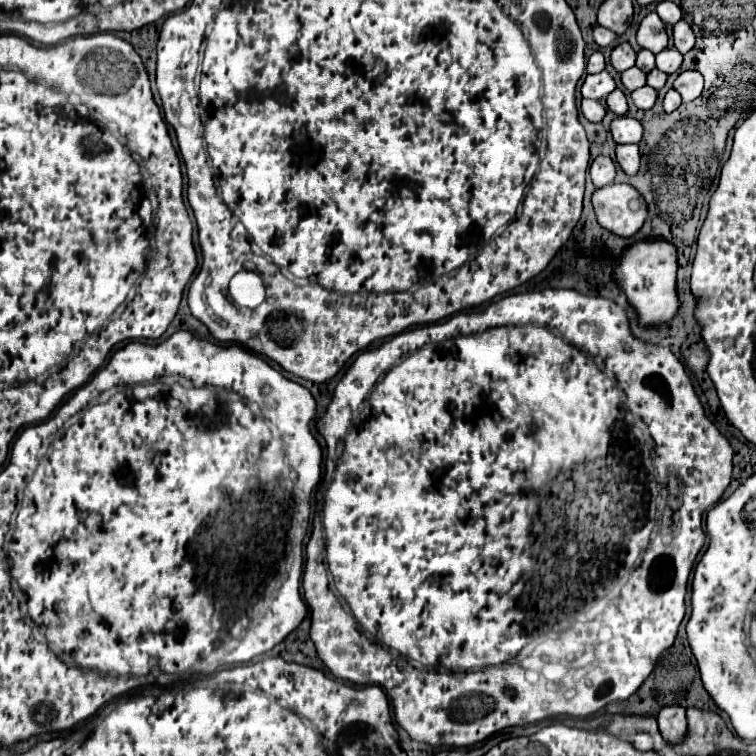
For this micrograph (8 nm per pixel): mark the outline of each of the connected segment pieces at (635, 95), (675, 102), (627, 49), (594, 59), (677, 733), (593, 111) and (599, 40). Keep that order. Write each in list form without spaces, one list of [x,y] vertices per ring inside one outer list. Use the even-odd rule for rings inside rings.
[[[642,86],[642,88],[632,92],[632,100],[640,110],[650,110],[654,106],[654,102],[656,102],[656,96],[658,96],[658,92],[654,88],[650,88],[650,86]]]
[[[668,90],[666,96],[664,96],[664,100],[662,100],[662,106],[664,106],[666,112],[674,112],[680,106],[680,102],[682,102],[680,94],[676,90]]]
[[[622,42],[618,44],[614,50],[612,50],[612,58],[610,58],[612,66],[616,72],[624,72],[626,68],[632,68],[634,62],[636,62],[636,52],[632,50],[632,46],[628,42]]]
[[[594,52],[590,58],[588,58],[588,66],[586,66],[588,74],[596,74],[596,72],[602,72],[604,70],[604,56],[602,52]]]
[[[664,706],[658,714],[658,726],[668,742],[678,742],[686,734],[686,710],[682,706]]]
[[[586,98],[582,100],[580,110],[582,110],[584,118],[590,120],[590,122],[602,122],[602,118],[604,118],[604,114],[606,114],[602,102],[598,102],[598,100],[586,100]]]
[[[596,26],[596,28],[594,28],[594,42],[596,42],[598,46],[608,46],[608,44],[612,44],[616,38],[618,38],[618,36],[616,36],[612,30],[604,28],[604,26]]]

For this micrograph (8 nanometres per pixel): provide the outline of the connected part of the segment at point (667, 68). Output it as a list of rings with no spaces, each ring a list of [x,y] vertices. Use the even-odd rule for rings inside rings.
[[[666,48],[656,54],[656,68],[666,74],[676,72],[680,68],[680,64],[682,64],[682,54],[676,48]]]

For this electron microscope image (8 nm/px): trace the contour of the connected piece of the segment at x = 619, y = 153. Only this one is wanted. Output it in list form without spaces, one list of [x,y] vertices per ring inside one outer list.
[[[626,144],[626,146],[616,146],[616,160],[620,168],[626,174],[636,174],[640,166],[640,154],[638,154],[638,144]]]

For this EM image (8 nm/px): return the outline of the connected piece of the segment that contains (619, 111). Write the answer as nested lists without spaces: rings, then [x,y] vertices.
[[[618,88],[606,96],[606,104],[608,104],[608,108],[610,108],[616,116],[624,116],[624,114],[628,112],[626,96],[624,96],[622,90],[618,90]]]

